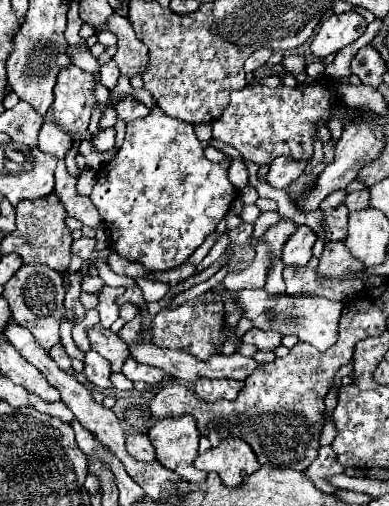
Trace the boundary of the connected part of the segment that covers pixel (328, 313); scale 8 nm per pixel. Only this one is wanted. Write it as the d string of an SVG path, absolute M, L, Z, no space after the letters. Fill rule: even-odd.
M242 289L242 293L238 293L238 301L242 301L242 309L246 309L246 313L242 313L244 319L252 321L252 327L256 329L274 329L282 335L296 335L300 341L310 343L312 347L316 347L318 351L326 351L328 347L332 347L338 339L338 321L342 315L342 303L340 301L330 301L326 297L318 297L318 295L270 295L266 293L266 289Z

